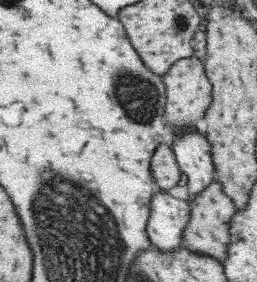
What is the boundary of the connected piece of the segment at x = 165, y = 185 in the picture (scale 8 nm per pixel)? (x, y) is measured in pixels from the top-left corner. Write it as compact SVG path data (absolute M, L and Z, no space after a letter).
M163 143L157 148L157 155L152 157L152 176L156 178L158 188L163 191L173 189L181 181L183 171L178 164L170 143Z

